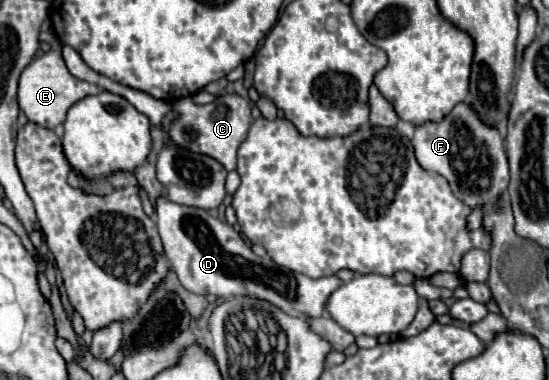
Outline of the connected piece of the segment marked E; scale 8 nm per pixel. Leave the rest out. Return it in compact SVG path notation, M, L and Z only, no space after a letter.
M46 21L40 30L39 40L41 42L47 42L50 45L50 50L36 56L22 72L20 76L20 86L18 86L18 104L20 104L20 110L26 114L26 118L38 126L44 126L44 128L50 128L54 130L58 124L62 124L66 120L66 112L72 104L76 104L78 100L90 96L90 94L98 94L100 88L96 84L90 84L90 82L84 82L84 80L78 80L74 78L64 60L62 60L62 46L60 42L52 42L54 39L58 39L52 30L50 21Z

